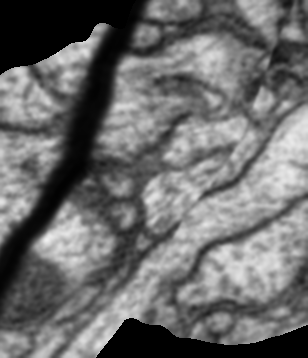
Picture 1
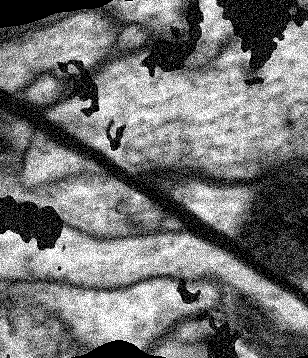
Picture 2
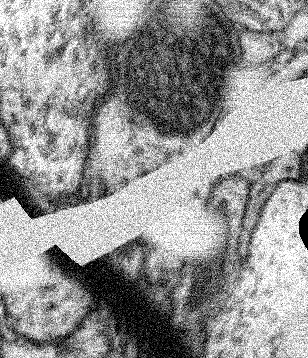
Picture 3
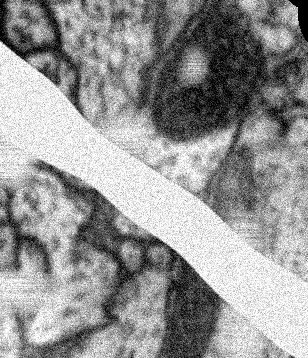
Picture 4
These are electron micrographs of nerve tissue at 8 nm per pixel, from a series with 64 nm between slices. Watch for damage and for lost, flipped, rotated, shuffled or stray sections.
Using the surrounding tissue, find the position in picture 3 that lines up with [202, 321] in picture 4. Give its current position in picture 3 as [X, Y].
[202, 338]

